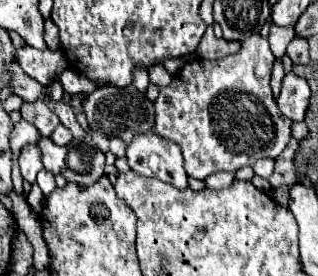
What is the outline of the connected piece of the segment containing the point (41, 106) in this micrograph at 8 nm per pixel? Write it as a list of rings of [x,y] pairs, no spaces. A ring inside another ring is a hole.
[[[38,99],[38,101],[34,101],[34,103],[22,103],[22,107],[20,107],[20,115],[22,115],[22,119],[26,119],[28,123],[32,123],[36,129],[38,129],[38,133],[42,135],[42,137],[50,137],[52,135],[52,131],[58,127],[58,115],[50,109],[50,105],[46,103],[46,101],[42,101],[42,99]]]

